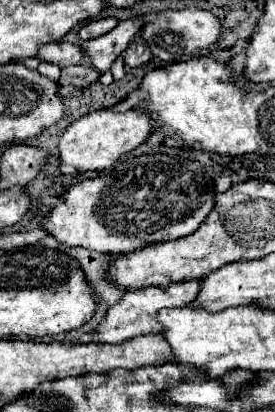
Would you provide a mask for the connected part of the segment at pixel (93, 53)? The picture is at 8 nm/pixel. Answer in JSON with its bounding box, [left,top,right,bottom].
[80,21,142,71]

